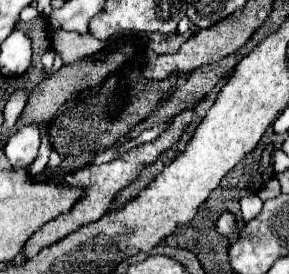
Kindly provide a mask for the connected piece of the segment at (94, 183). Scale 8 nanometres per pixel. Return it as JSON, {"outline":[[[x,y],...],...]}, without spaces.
{"outline":[[[185,110],[185,112],[181,112],[181,114],[175,118],[175,122],[171,124],[171,128],[169,128],[167,132],[163,132],[157,140],[153,140],[153,142],[149,142],[149,144],[141,144],[141,146],[129,150],[127,154],[123,154],[123,156],[119,156],[119,158],[115,158],[115,160],[111,160],[111,162],[107,162],[107,164],[101,164],[101,166],[85,166],[85,168],[77,170],[77,172],[71,176],[71,180],[69,180],[69,176],[65,176],[65,182],[71,182],[73,186],[83,186],[83,188],[87,188],[87,196],[85,196],[83,200],[79,200],[67,214],[61,214],[61,216],[49,220],[47,224],[43,224],[43,226],[27,240],[27,244],[25,244],[25,256],[27,256],[27,258],[33,258],[41,248],[55,244],[57,240],[65,238],[65,236],[71,234],[73,230],[77,230],[77,228],[81,228],[81,226],[85,226],[85,224],[91,224],[91,222],[99,220],[101,216],[105,216],[105,214],[109,212],[113,200],[117,198],[117,194],[119,194],[123,188],[127,188],[133,180],[137,180],[137,176],[141,174],[141,170],[143,170],[145,166],[153,164],[163,152],[167,152],[175,142],[179,142],[183,130],[191,124],[191,120],[193,120],[193,110]]]}

